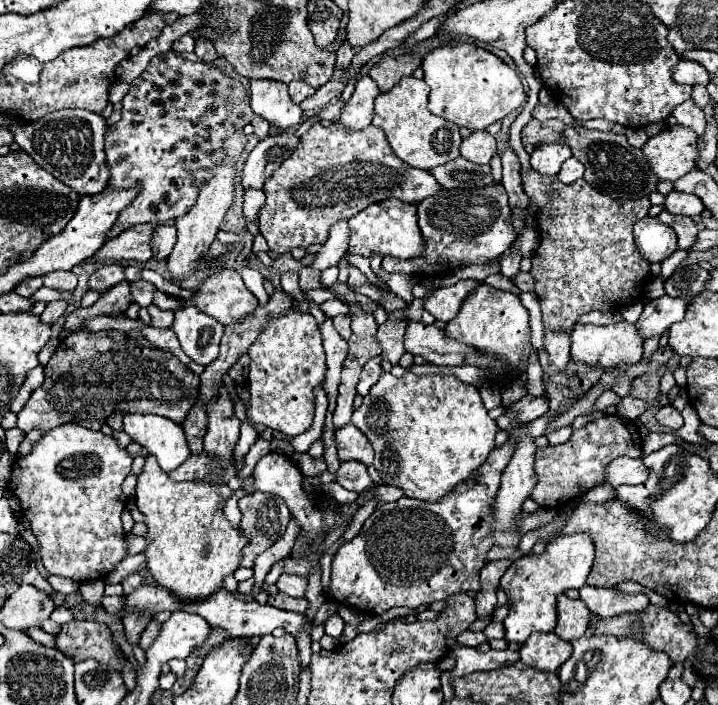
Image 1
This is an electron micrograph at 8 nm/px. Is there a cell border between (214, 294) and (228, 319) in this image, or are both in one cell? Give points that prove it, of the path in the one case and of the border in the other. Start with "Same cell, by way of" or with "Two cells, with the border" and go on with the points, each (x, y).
Same cell, by way of (222, 308)

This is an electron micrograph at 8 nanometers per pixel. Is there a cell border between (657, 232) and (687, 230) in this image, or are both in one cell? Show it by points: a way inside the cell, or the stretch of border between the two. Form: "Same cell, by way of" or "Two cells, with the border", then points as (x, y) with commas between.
Two cells, with the border (657, 217), (662, 223), (669, 225), (676, 232), (679, 248)

